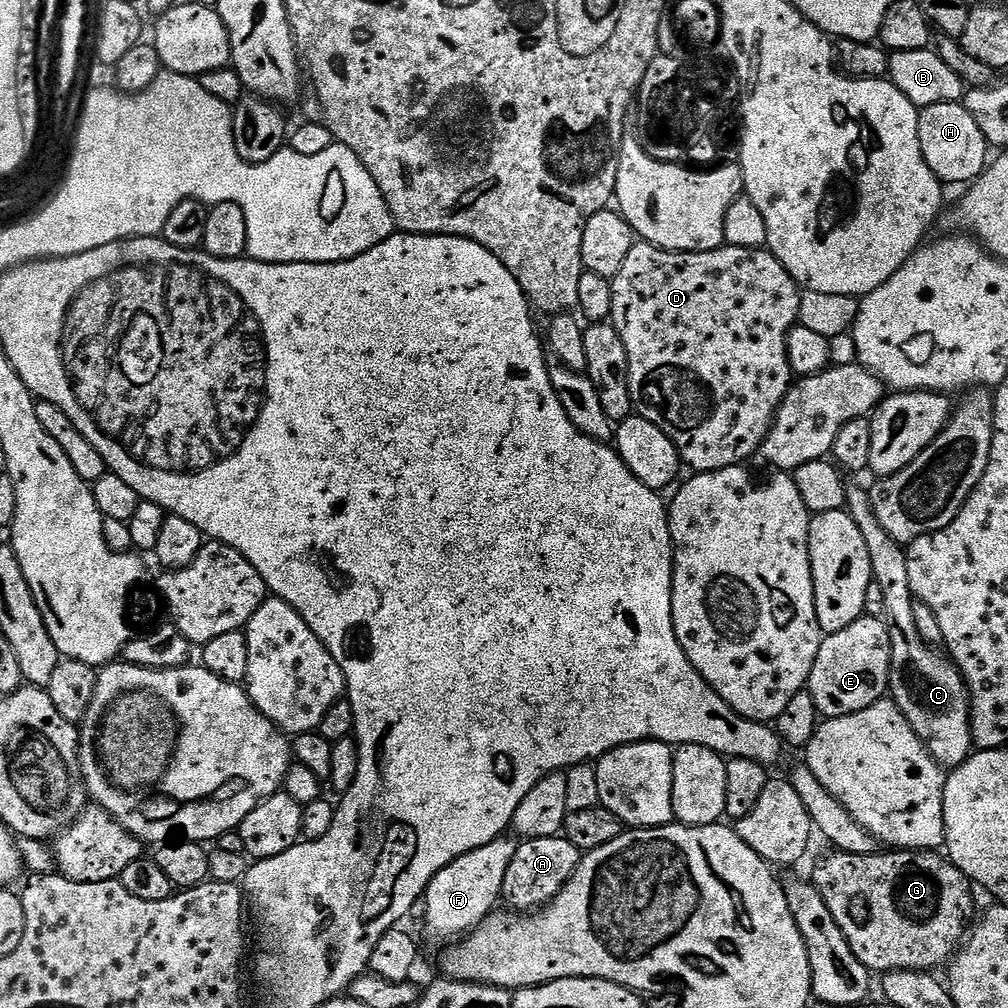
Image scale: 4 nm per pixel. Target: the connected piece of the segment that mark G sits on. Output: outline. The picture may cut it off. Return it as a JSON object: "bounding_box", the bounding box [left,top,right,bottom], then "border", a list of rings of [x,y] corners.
{"bounding_box":[814,850,973,973],"border":[[[880,850],[871,856],[850,856],[846,852],[836,852],[831,855],[832,856],[826,857],[825,860],[817,866],[814,883],[816,889],[822,894],[822,898],[830,910],[830,914],[834,914],[834,922],[838,922],[842,934],[847,938],[850,950],[858,958],[858,962],[862,962],[862,966],[868,968],[869,973],[926,972],[936,970],[939,964],[945,963],[944,965],[947,965],[949,963],[950,957],[957,951],[958,945],[965,935],[964,923],[967,922],[968,915],[972,912],[971,890],[973,891],[969,881],[953,866],[951,860],[932,850]]]}

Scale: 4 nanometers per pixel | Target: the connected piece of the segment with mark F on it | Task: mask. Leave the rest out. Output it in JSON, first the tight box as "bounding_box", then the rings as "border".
{"bounding_box":[422,835,520,948],"border":[[[502,835],[470,854],[460,855],[431,879],[422,897],[424,938],[430,945],[444,948],[455,943],[495,909],[503,895],[506,870],[520,845],[515,837],[510,837]]]}

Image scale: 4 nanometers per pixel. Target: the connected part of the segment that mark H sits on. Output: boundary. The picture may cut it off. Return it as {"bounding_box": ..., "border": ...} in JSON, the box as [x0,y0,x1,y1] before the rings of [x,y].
{"bounding_box":[918,102,990,185],"border":[[[960,102],[921,108],[918,142],[922,142],[922,154],[930,170],[945,185],[971,185],[973,180],[983,174],[990,160],[988,140],[982,134],[982,130],[978,130],[978,122],[974,122],[970,110],[966,110]]]}

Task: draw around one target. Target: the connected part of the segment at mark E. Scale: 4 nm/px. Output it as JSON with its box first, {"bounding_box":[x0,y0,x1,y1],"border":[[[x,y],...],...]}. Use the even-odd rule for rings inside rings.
{"bounding_box":[806,614,890,717],"border":[[[867,614],[858,617],[846,630],[829,632],[820,641],[818,658],[814,658],[814,666],[808,675],[806,690],[814,698],[816,711],[821,717],[849,716],[858,710],[866,710],[874,702],[878,702],[888,692],[888,675],[890,674],[890,638],[883,619]]]}

